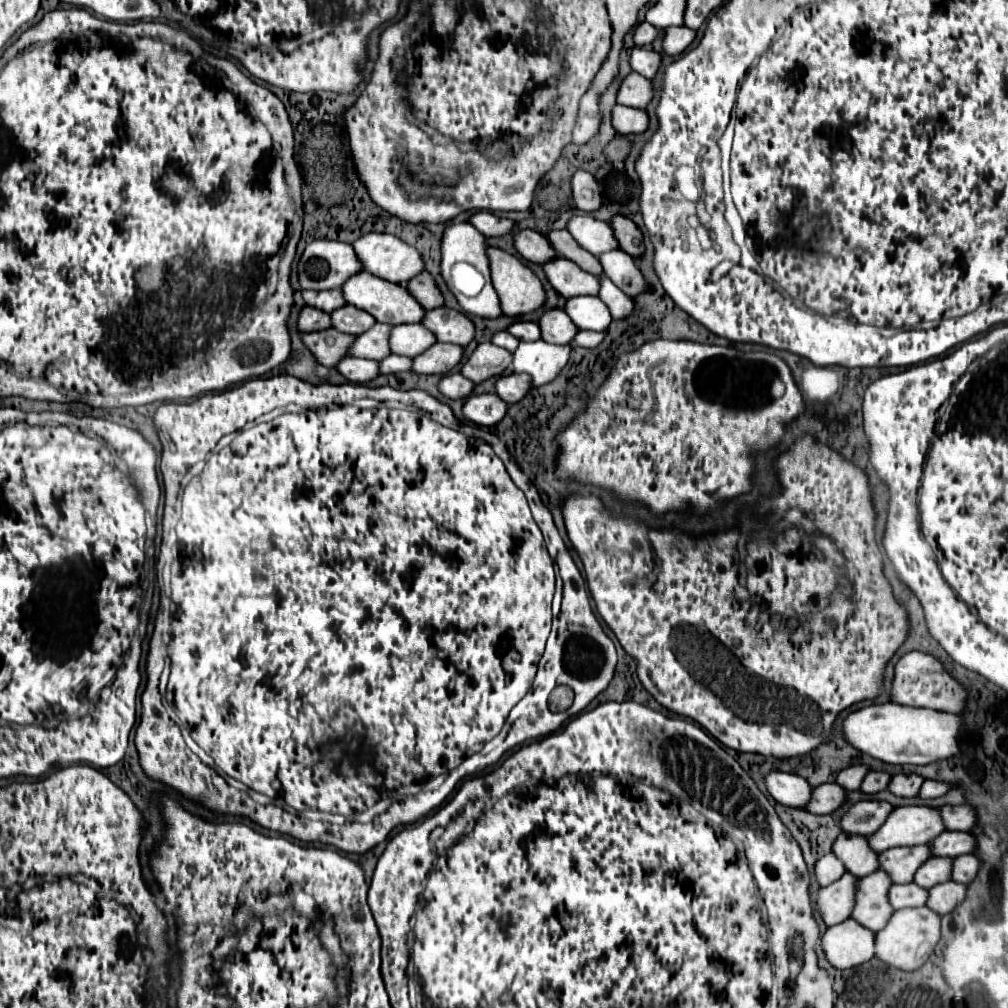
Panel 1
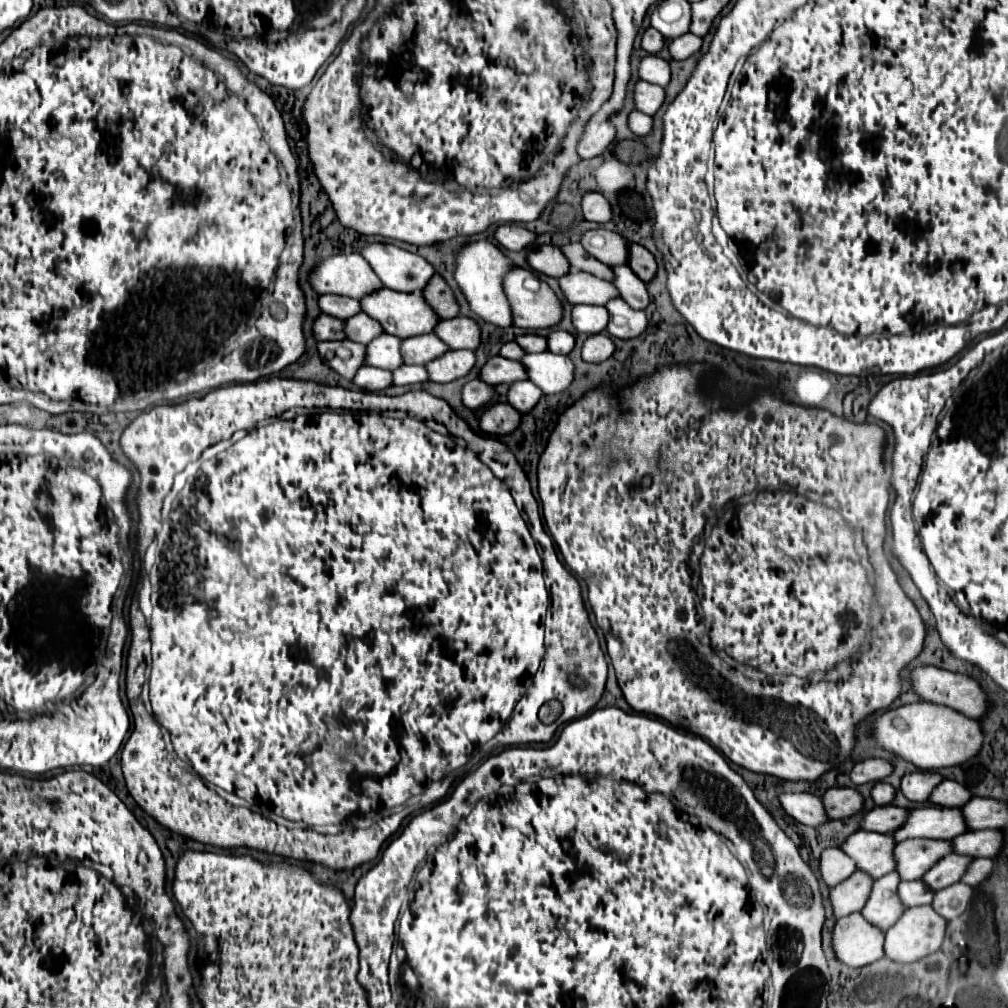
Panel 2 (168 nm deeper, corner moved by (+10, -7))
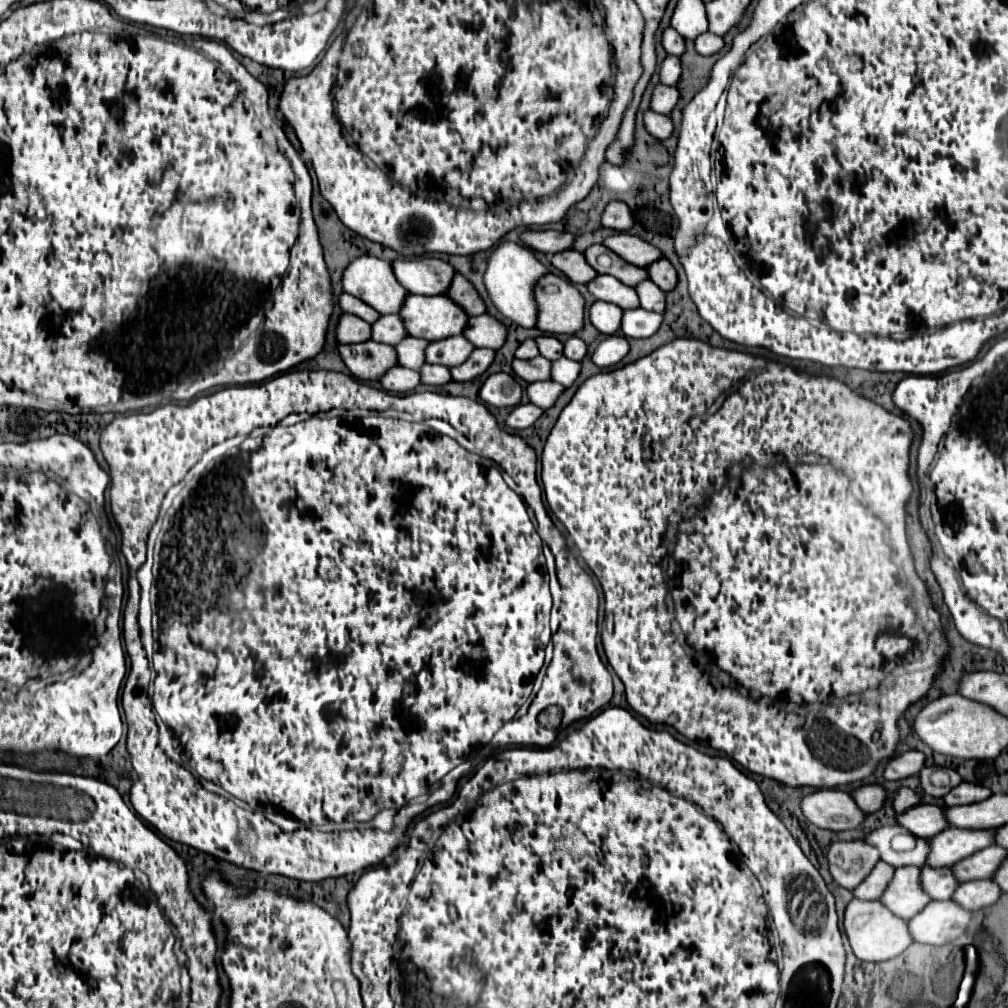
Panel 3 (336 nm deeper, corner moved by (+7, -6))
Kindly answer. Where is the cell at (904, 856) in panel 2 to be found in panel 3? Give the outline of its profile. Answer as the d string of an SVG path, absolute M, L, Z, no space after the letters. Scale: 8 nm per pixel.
M949 827L929 839L931 853L927 859L927 865L931 867L943 867L943 865L955 865L961 859L977 853L979 849L995 845L993 829L959 829Z

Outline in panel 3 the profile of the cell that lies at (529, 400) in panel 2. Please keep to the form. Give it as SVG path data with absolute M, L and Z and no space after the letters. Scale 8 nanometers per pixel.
M537 381L537 383L531 383L527 387L527 395L529 395L529 401L541 409L549 409L555 405L555 401L559 399L559 395L565 391L565 387L561 383L555 383L555 381Z

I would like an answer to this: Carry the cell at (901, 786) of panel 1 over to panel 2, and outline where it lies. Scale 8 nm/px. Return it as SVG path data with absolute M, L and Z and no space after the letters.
M912 772L906 774L900 782L900 792L910 800L910 802L924 802L932 788L940 782L942 778L938 774L930 774L930 772Z

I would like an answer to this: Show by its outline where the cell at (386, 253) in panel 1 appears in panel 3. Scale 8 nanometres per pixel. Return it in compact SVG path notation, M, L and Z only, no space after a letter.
M419 257L407 261L393 261L393 271L399 283L417 295L443 295L447 293L455 269L435 257Z

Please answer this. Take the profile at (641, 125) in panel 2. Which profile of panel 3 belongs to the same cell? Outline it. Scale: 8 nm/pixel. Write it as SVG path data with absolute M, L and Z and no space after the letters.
M647 111L643 119L645 119L647 131L653 137L657 137L661 141L665 141L665 139L671 137L671 133L673 133L673 121L671 121L669 115L661 115L661 113L655 113L655 111Z

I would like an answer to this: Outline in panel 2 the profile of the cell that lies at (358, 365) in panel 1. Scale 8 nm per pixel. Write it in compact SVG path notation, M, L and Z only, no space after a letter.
M362 366L356 376L352 378L352 382L368 392L378 392L384 390L392 384L392 372L382 370L382 368L374 368L374 366Z

